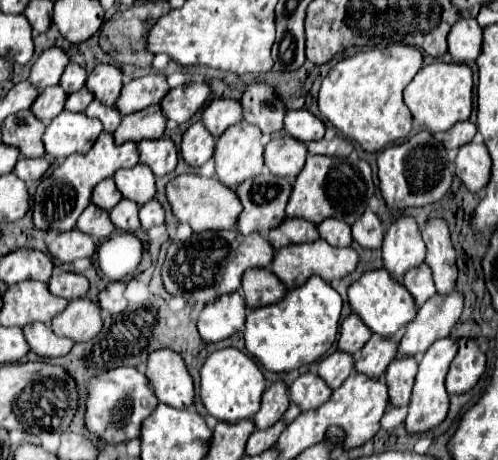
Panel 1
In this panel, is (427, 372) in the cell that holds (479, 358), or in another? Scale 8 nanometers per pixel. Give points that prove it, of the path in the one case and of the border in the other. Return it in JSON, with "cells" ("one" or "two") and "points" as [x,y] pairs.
{"cells":"two","points":[[449,396],[449,393],[446,391],[445,378],[448,374],[450,363],[454,360],[454,357],[458,352],[459,337]]}

